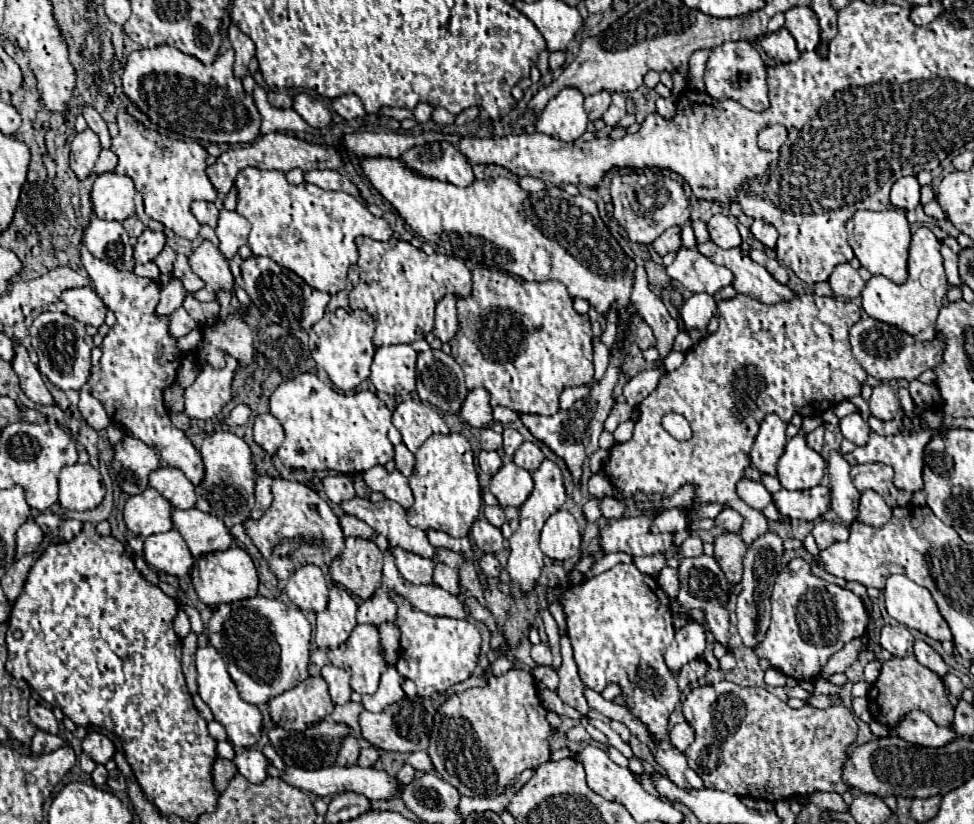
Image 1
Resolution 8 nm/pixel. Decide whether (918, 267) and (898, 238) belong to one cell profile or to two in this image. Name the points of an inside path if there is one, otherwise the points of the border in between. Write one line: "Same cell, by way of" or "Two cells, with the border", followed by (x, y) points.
Two cells, with the border (872, 276), (882, 275), (897, 285), (902, 285), (907, 280), (912, 235)

